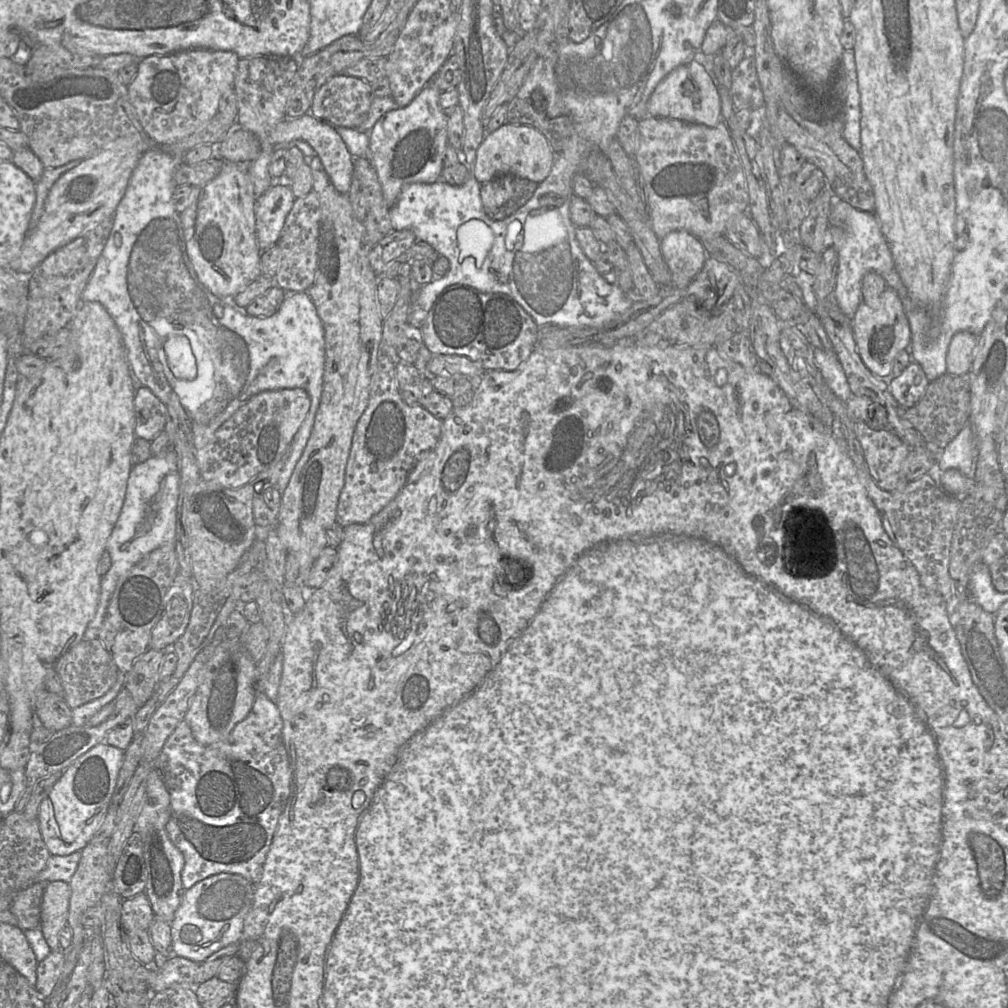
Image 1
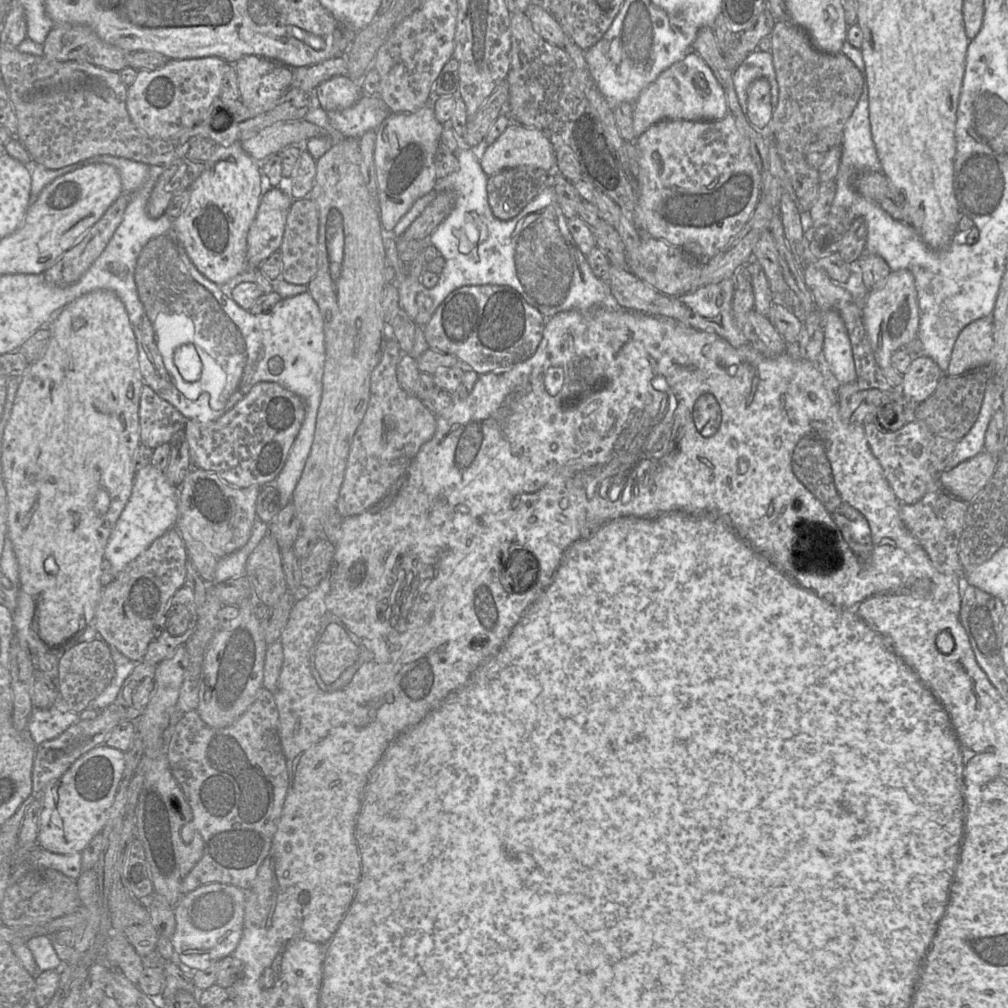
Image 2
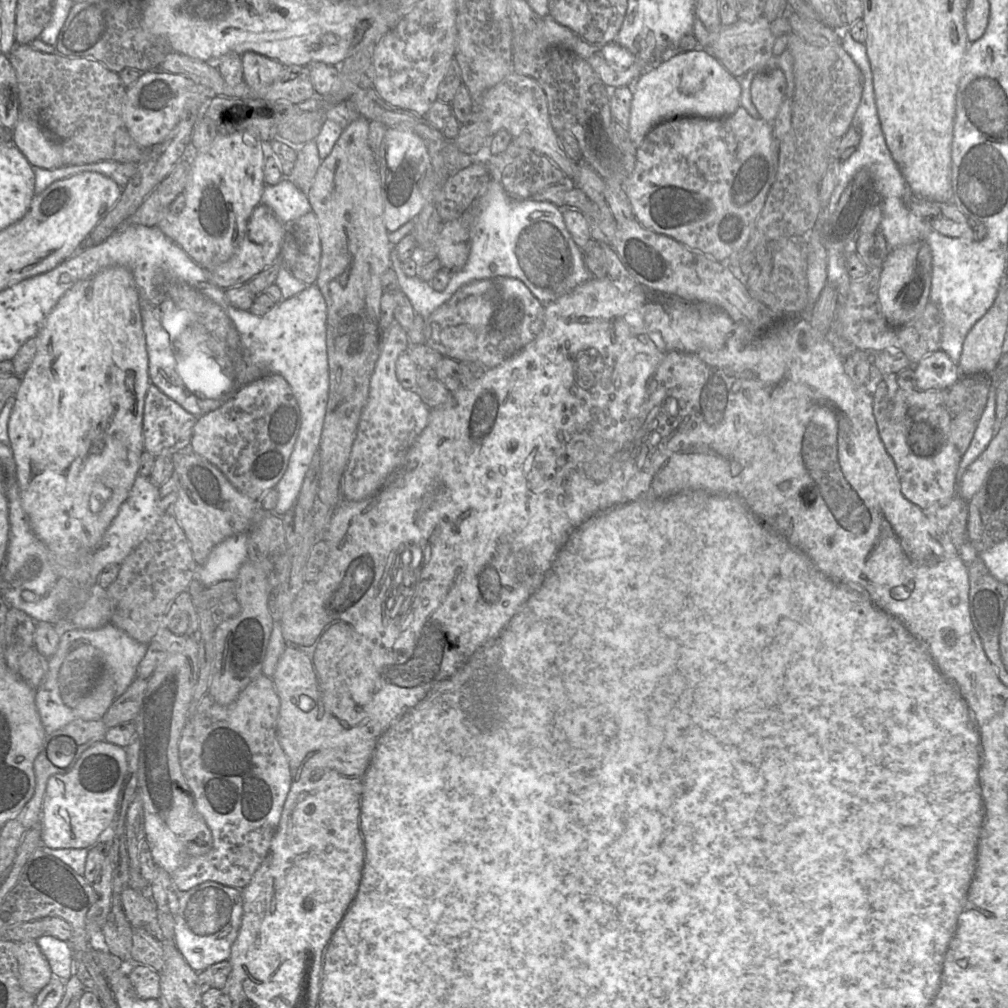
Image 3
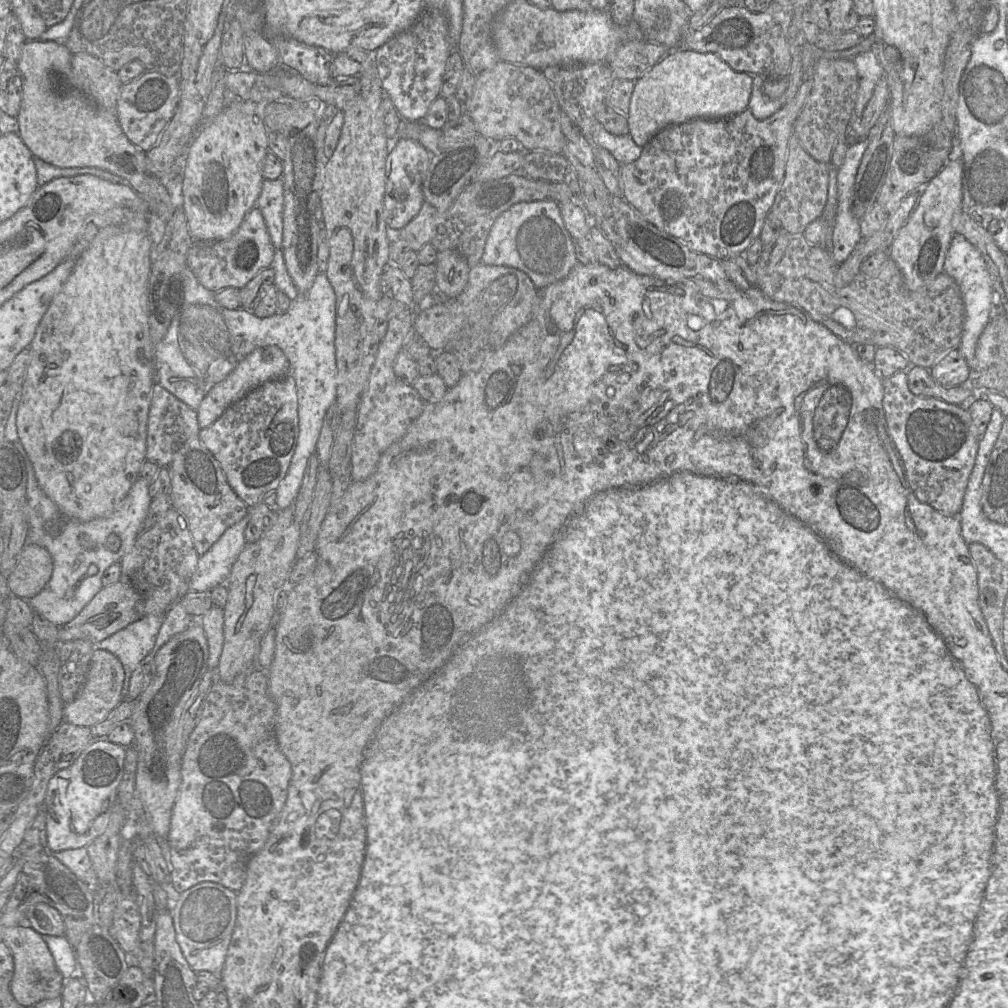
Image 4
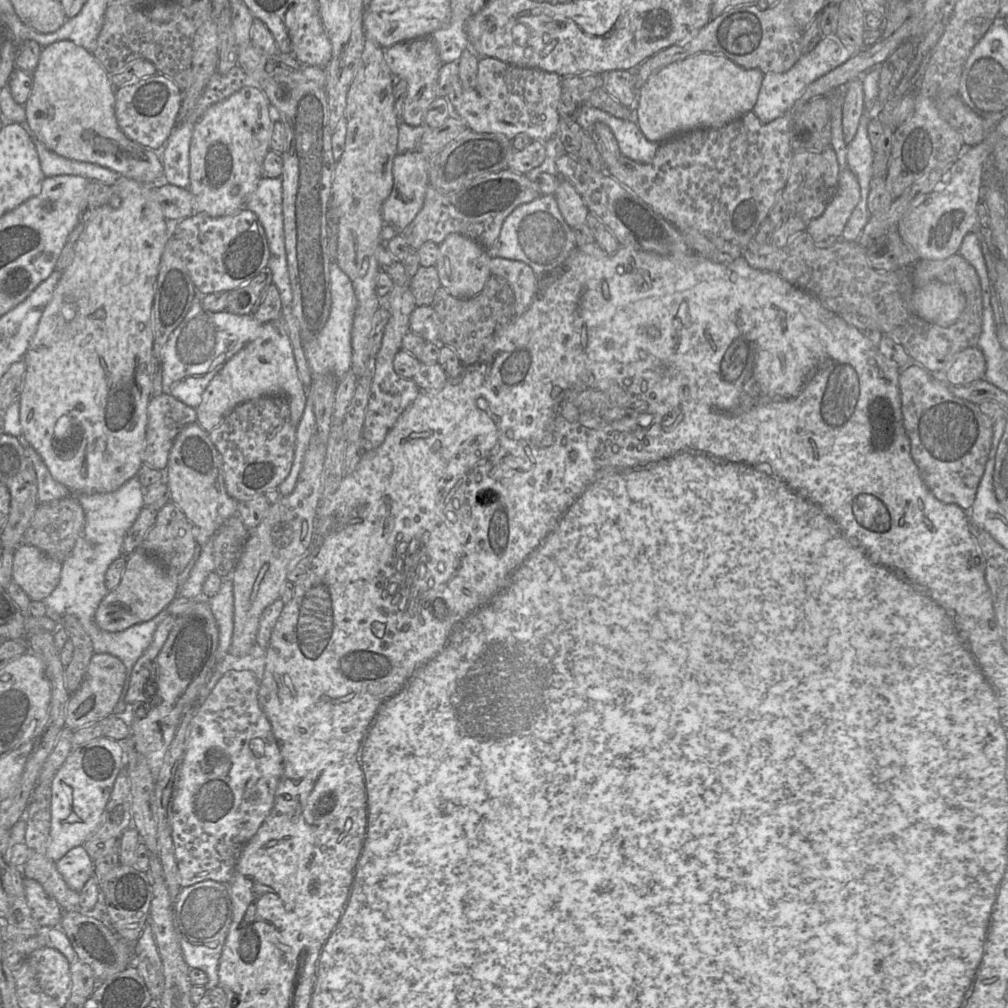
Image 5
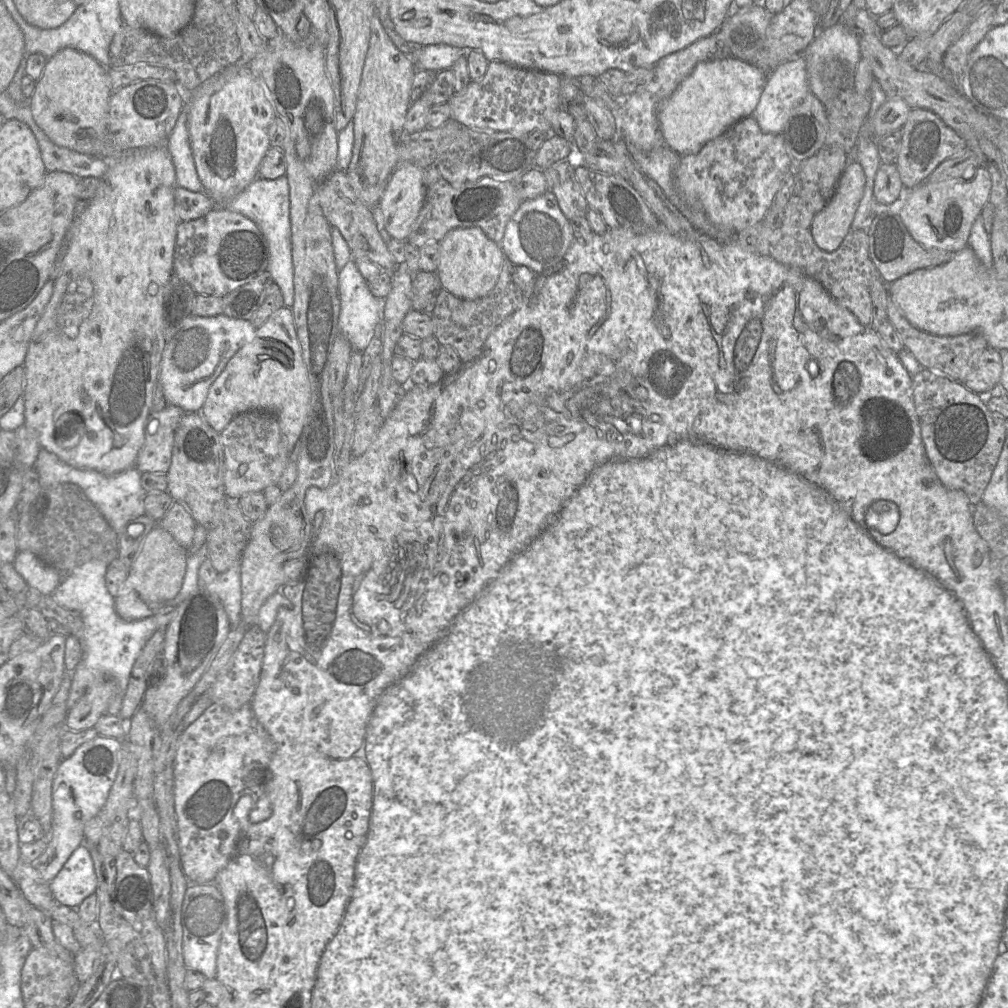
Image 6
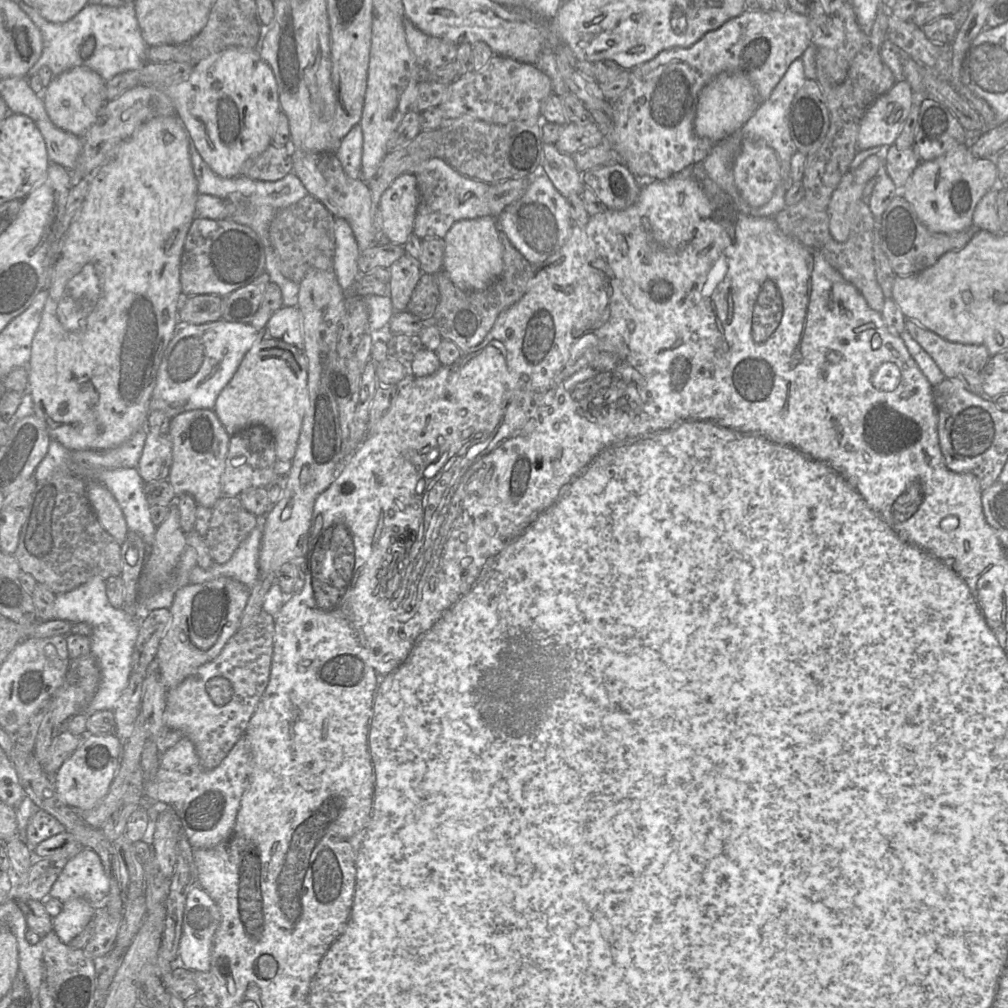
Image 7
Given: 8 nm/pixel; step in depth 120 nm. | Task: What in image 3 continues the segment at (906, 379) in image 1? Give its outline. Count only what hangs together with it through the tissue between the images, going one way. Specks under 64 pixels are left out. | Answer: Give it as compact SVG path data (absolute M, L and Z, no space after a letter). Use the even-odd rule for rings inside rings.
M942 350L925 356L913 366L915 386L920 391L947 389L961 377L958 365Z

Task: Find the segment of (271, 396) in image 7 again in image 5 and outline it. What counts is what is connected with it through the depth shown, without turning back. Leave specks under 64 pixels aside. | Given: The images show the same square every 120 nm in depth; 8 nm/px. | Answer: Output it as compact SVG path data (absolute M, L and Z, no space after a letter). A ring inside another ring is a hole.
M279 317L264 324L260 336L235 354L212 378L196 408L196 422L210 433L238 405L276 395L286 399L291 423L297 428L306 405L307 390L299 378L289 335Z

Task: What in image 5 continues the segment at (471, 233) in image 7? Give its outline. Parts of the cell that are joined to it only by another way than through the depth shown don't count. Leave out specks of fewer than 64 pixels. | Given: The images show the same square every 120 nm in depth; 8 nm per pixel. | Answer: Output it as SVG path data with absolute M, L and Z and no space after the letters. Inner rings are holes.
M458 233L449 234L438 246L435 264L440 286L457 299L472 298L479 294L491 276L492 256L470 238Z

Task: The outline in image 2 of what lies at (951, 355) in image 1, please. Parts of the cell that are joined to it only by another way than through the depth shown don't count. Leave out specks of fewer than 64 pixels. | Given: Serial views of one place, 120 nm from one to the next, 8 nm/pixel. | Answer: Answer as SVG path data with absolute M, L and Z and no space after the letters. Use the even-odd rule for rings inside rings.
M991 316L967 325L957 337L948 370L945 374L959 376L989 362L993 347L993 321Z

